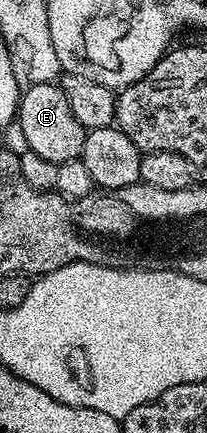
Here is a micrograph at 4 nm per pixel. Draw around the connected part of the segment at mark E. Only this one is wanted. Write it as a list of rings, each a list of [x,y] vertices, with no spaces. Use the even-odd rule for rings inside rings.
[[[57,82],[32,83],[21,92],[16,127],[24,133],[29,151],[44,157],[44,161],[67,163],[79,158],[84,149],[87,130],[76,121],[76,113],[72,113],[72,105],[68,105],[68,97]]]

